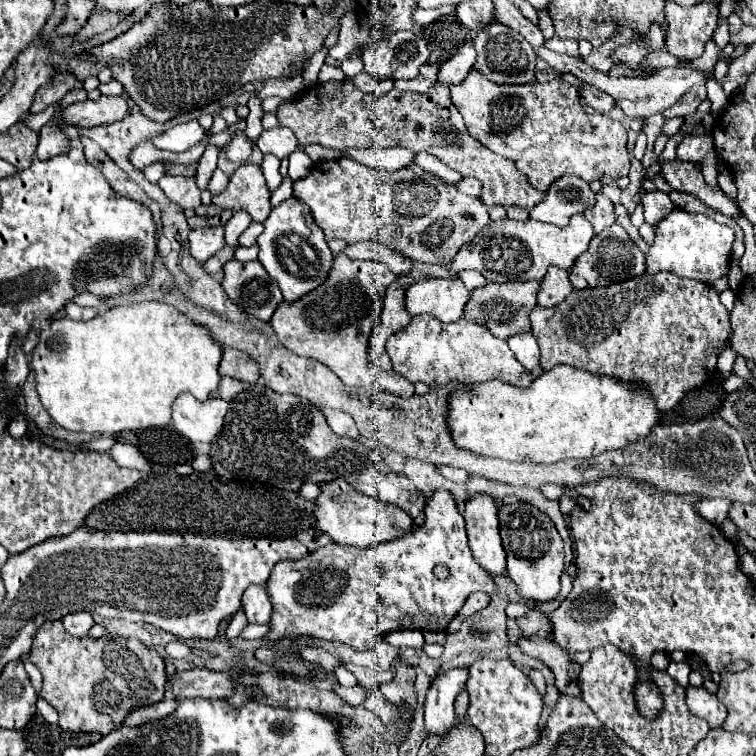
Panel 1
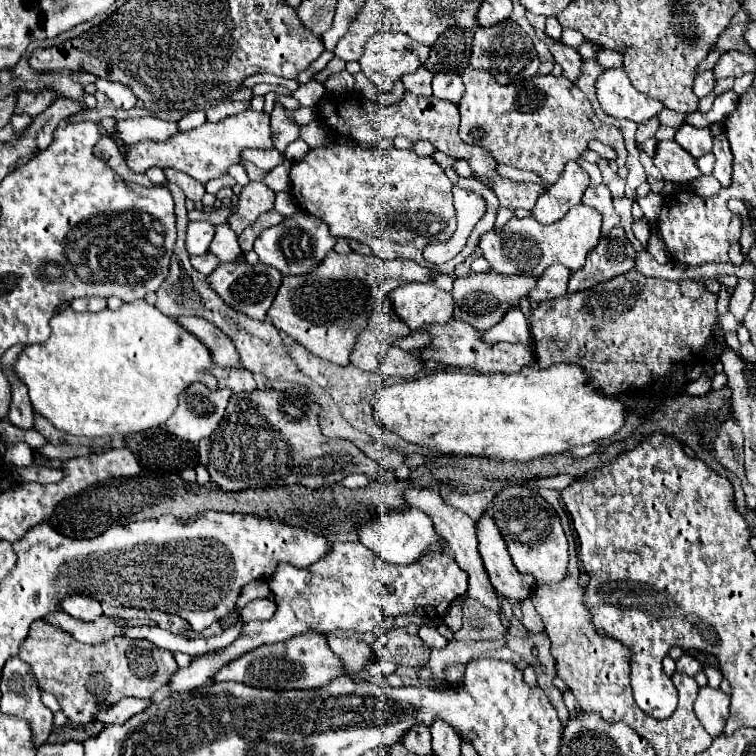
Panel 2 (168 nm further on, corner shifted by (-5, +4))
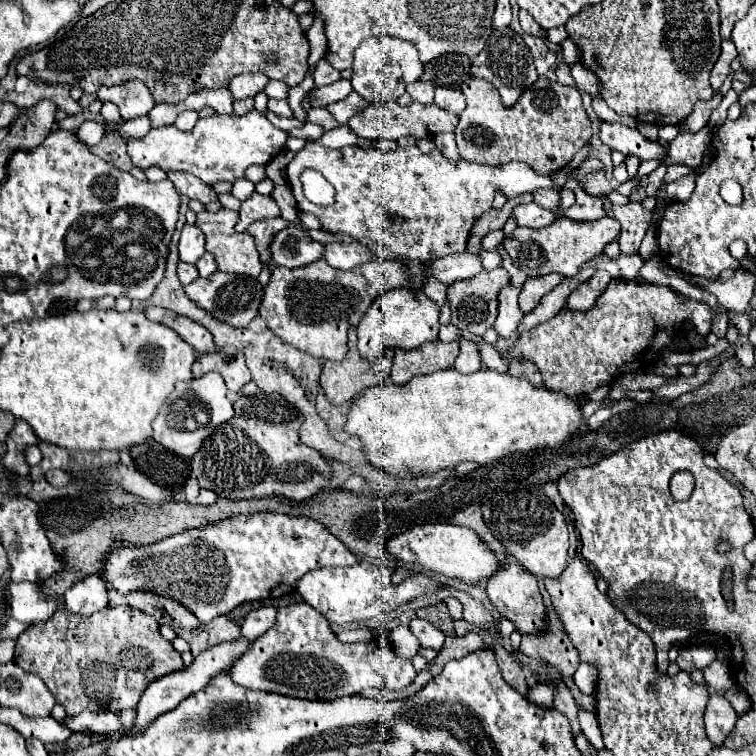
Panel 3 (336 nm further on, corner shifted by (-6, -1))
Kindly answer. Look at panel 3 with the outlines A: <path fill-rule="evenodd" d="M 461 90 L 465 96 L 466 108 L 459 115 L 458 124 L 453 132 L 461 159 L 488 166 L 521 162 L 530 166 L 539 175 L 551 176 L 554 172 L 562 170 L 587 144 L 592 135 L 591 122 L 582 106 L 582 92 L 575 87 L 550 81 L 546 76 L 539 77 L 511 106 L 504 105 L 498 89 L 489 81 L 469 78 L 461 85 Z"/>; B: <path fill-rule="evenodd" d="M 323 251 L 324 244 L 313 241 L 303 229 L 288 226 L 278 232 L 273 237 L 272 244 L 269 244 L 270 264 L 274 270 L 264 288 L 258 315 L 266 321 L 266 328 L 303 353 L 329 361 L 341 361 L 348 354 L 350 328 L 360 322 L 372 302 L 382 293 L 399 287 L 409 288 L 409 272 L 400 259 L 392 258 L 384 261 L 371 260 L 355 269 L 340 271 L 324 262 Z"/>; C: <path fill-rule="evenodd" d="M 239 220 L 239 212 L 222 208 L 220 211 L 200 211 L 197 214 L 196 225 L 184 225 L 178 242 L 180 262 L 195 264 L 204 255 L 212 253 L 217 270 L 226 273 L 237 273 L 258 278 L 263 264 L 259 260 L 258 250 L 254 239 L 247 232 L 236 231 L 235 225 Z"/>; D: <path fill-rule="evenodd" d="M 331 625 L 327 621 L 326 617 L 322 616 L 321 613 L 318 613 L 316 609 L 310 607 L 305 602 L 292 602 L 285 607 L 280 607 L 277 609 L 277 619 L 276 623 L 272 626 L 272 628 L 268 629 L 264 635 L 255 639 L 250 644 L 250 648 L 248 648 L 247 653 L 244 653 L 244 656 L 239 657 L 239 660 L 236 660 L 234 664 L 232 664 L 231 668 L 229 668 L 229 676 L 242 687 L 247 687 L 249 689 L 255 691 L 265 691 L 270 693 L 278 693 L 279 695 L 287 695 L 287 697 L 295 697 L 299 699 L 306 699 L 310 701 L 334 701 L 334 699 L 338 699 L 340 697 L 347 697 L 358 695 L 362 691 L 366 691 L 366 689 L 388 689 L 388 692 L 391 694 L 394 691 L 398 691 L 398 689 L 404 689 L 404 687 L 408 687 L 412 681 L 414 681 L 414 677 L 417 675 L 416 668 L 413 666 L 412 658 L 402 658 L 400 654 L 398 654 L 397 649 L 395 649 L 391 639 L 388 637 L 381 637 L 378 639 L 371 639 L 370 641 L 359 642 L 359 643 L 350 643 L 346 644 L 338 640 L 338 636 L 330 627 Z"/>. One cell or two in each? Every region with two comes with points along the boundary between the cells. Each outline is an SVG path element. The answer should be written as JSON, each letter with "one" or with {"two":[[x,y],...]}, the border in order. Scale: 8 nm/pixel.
{"A":"one","B":{"two":[[322,258],[320,257],[307,264],[293,268],[283,265],[273,266]]},"C":{"two":[[196,225],[203,234],[206,251]]},"D":"one"}

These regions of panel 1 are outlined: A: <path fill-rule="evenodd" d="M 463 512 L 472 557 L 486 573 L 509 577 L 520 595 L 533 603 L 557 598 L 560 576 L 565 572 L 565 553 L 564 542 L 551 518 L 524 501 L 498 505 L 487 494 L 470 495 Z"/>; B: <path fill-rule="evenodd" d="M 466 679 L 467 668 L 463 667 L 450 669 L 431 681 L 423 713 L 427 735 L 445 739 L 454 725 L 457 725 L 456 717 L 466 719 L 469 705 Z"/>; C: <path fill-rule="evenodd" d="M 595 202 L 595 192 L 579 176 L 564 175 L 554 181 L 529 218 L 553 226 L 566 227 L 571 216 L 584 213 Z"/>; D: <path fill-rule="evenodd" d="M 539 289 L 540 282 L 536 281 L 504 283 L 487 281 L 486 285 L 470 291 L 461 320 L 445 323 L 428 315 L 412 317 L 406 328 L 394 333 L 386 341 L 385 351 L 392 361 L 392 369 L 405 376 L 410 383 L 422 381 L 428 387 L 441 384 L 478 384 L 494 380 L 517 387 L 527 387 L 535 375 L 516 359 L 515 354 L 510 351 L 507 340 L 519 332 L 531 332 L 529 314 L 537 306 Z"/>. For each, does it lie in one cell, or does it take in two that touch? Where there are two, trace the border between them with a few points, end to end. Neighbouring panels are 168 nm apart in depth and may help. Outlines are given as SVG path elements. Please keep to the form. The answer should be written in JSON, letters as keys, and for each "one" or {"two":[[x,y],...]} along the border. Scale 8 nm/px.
{"A":{"two":[[499,505],[496,513],[498,535],[505,551],[507,575]]},"B":{"two":[[464,689],[457,694],[454,700],[454,713],[457,716]]},"C":"one","D":{"two":[[461,319],[468,319],[474,323],[479,323],[498,338],[506,341]]}}

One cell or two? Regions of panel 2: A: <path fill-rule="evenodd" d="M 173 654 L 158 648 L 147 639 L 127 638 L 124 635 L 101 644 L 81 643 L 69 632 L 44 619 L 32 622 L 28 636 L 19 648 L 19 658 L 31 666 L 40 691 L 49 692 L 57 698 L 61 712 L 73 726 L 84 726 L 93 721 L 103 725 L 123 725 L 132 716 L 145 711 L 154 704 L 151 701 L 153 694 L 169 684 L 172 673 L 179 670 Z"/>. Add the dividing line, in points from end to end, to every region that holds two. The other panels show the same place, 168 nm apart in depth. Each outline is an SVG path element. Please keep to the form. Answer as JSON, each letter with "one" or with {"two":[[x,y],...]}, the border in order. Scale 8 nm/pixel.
{"A":{"two":[[150,699],[122,697],[107,709],[101,710],[95,716],[96,720]]}}

